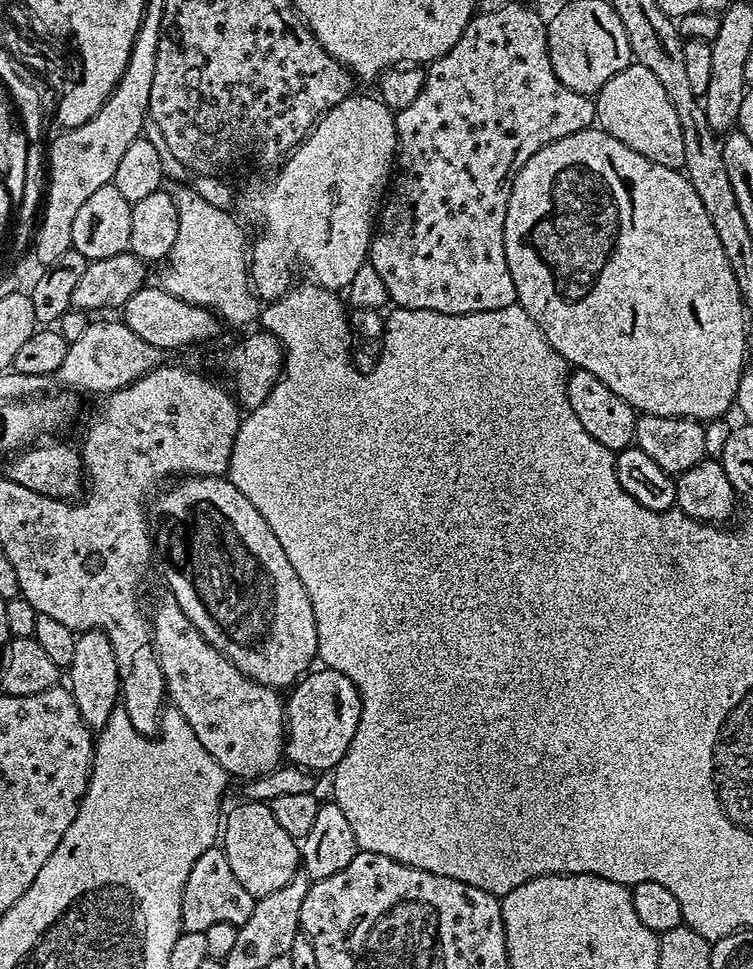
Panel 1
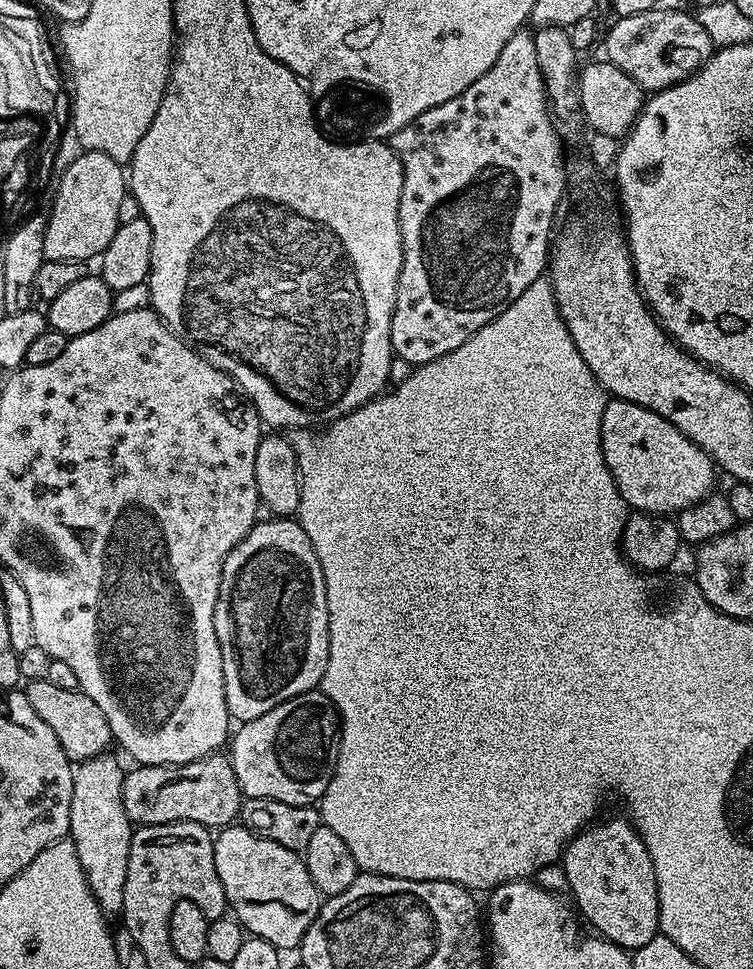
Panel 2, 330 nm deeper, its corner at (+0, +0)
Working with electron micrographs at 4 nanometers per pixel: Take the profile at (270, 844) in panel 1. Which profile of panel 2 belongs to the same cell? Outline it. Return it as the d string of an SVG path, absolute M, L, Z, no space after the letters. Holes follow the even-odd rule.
M229 826L215 833L214 866L222 878L231 915L239 920L249 937L265 940L274 947L295 949L310 930L310 922L318 914L322 897L306 870L301 853L286 850L278 842L270 842L249 828Z

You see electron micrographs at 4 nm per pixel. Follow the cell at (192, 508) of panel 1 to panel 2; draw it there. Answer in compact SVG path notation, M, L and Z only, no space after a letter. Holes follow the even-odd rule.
M269 518L261 519L230 550L230 554L224 559L222 566L222 578L220 579L220 589L218 590L218 602L214 606L214 634L218 638L218 646L222 650L222 674L224 675L224 689L226 690L226 706L229 717L233 721L243 722L253 720L294 698L303 692L313 691L319 685L320 679L324 677L326 662L328 661L328 607L326 606L326 586L322 578L322 566L314 554L314 546L310 546L310 538L306 538L306 530L302 530L299 519L296 518Z

